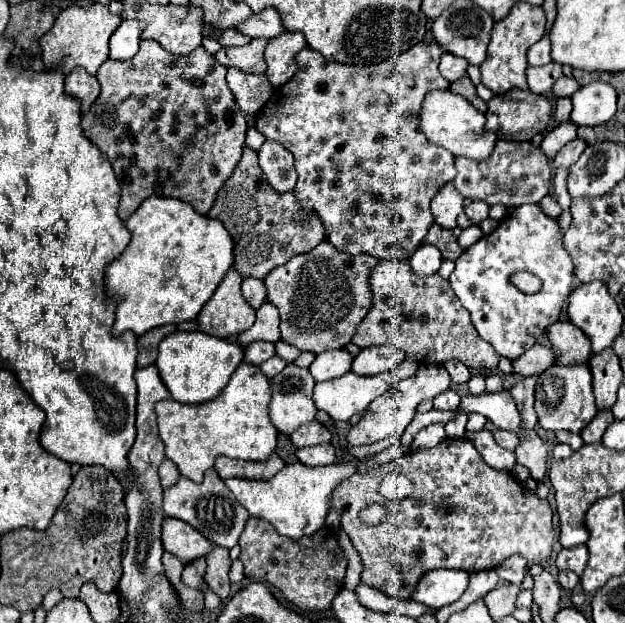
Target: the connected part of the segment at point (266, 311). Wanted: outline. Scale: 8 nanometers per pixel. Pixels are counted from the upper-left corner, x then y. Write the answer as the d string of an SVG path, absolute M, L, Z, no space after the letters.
M265 302L259 310L257 310L257 320L255 324L241 332L237 336L237 342L241 346L247 346L255 340L267 340L267 342L277 342L281 338L279 334L279 310L277 306L273 306L271 302Z

